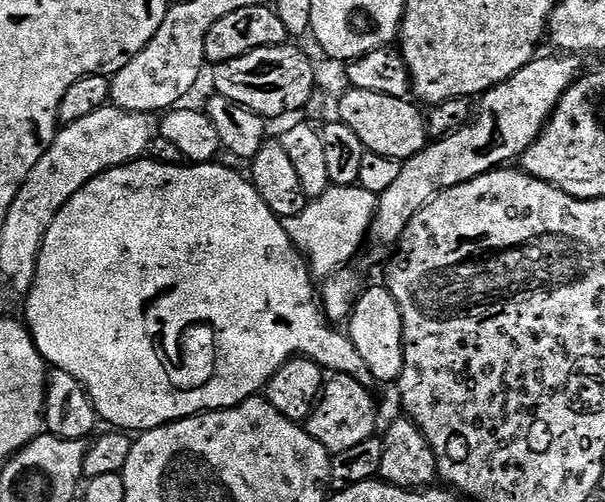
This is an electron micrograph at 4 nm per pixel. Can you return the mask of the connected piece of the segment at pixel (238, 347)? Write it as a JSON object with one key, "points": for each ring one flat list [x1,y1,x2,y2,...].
{"points":[[142,158,107,170,91,178,87,186,65,203,63,210,55,214,55,222,51,222,43,238,41,252,37,255,37,273,24,297,24,323,46,365,67,370,67,374,71,374,71,378,75,378,75,382,82,384,89,393,98,417,122,433,149,432,153,428,162,428,164,424,185,420,188,416,199,416,202,412,234,408,245,400,254,399,271,377,294,358,314,360,323,370,333,374,359,378,366,373,363,358,359,358,355,346,349,343,348,335,344,331,336,332,333,329,336,327,325,316,318,289,313,289,315,277,309,271,305,257,291,242,282,217,275,215,267,202,259,198,259,190,255,190,252,179,244,175,241,177,235,169,221,163,161,164,152,158]]}

